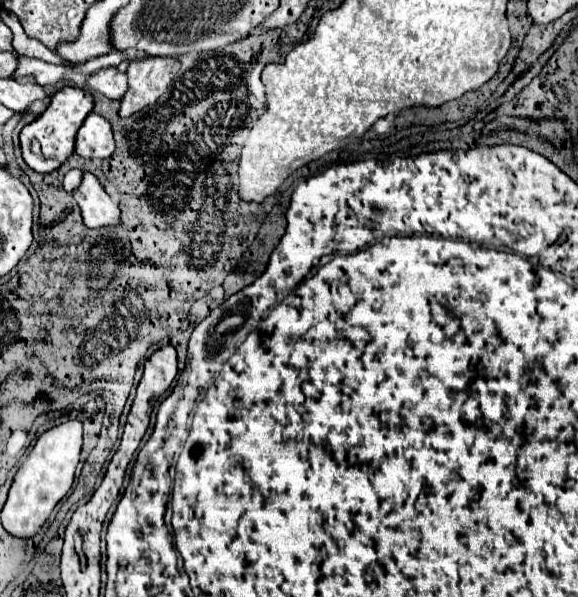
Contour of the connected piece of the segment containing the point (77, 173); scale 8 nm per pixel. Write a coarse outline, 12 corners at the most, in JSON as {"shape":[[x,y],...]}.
{"shape":[[68,171],[64,177],[64,189],[68,193],[78,189],[84,171]]}

